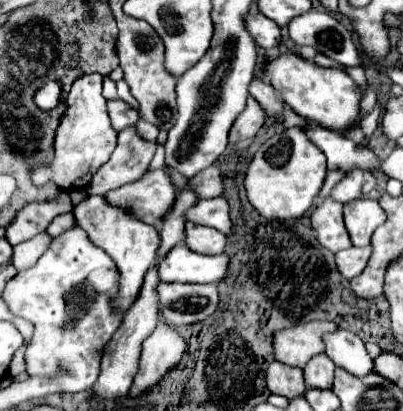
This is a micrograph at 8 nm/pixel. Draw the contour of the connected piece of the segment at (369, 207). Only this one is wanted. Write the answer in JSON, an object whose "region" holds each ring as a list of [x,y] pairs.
{"region":[[[356,199],[344,205],[344,225],[350,233],[352,245],[366,247],[370,245],[372,233],[386,221],[384,209],[378,201]]]}

